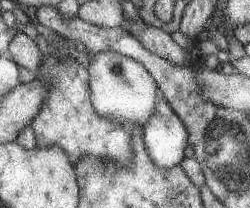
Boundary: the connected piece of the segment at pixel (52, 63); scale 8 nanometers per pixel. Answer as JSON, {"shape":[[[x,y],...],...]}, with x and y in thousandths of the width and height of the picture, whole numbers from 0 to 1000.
{"shape":[[[216,260],[164,269],[144,375],[176,380],[200,418],[116,596],[144,697],[156,712],[232,702],[272,740],[288,788],[324,745],[364,745],[412,774],[452,774],[480,803],[512,803],[528,755],[520,639],[464,577],[396,558],[380,538],[356,462],[348,332],[292,274],[228,284]]]}

